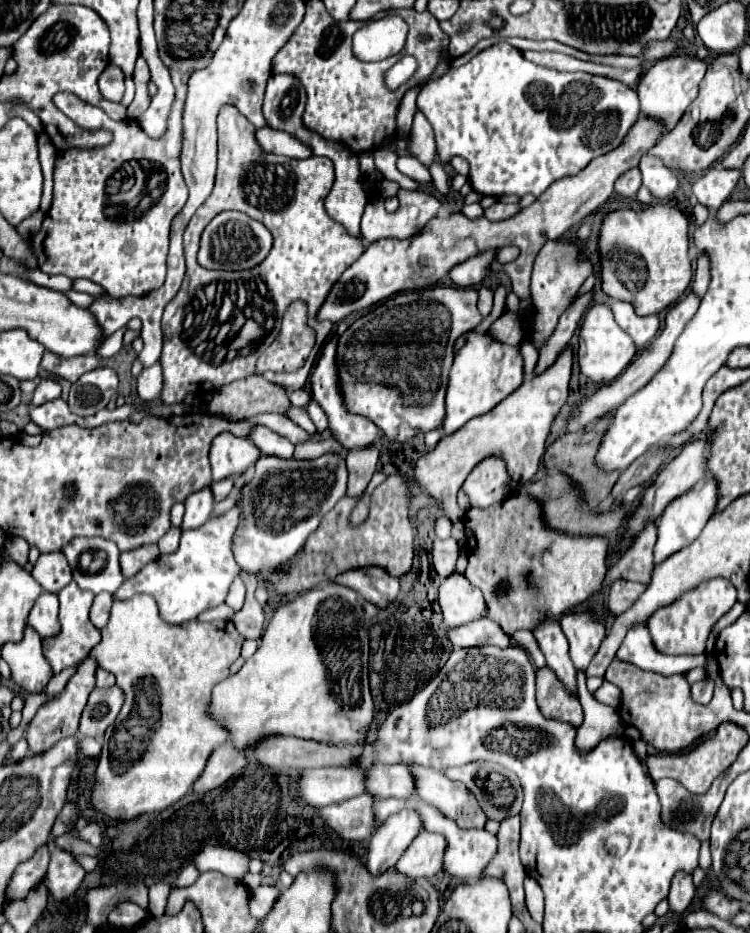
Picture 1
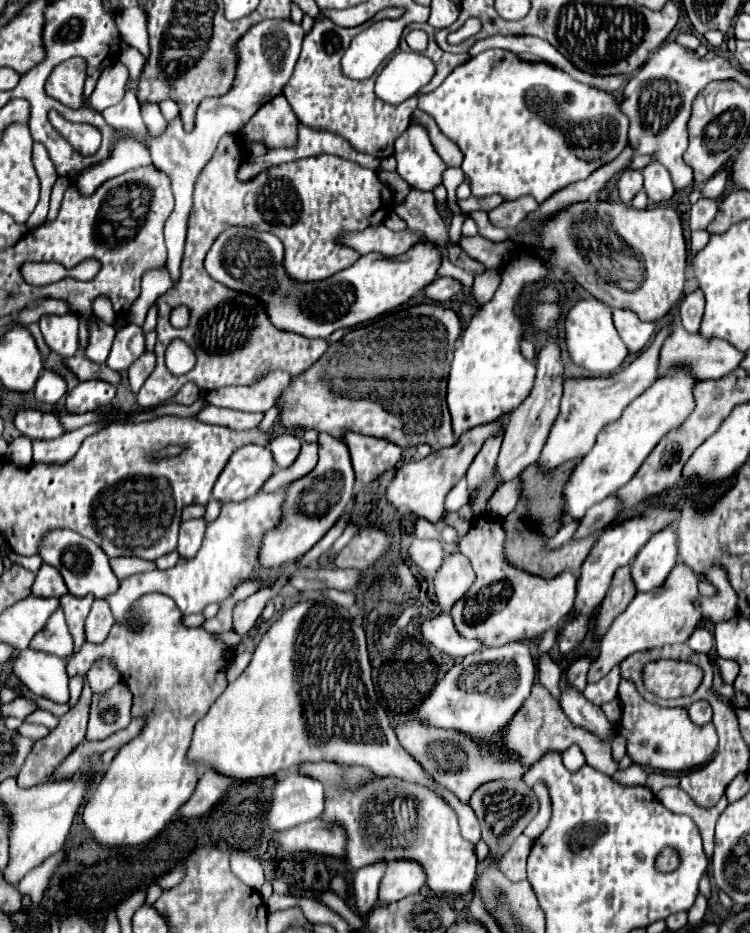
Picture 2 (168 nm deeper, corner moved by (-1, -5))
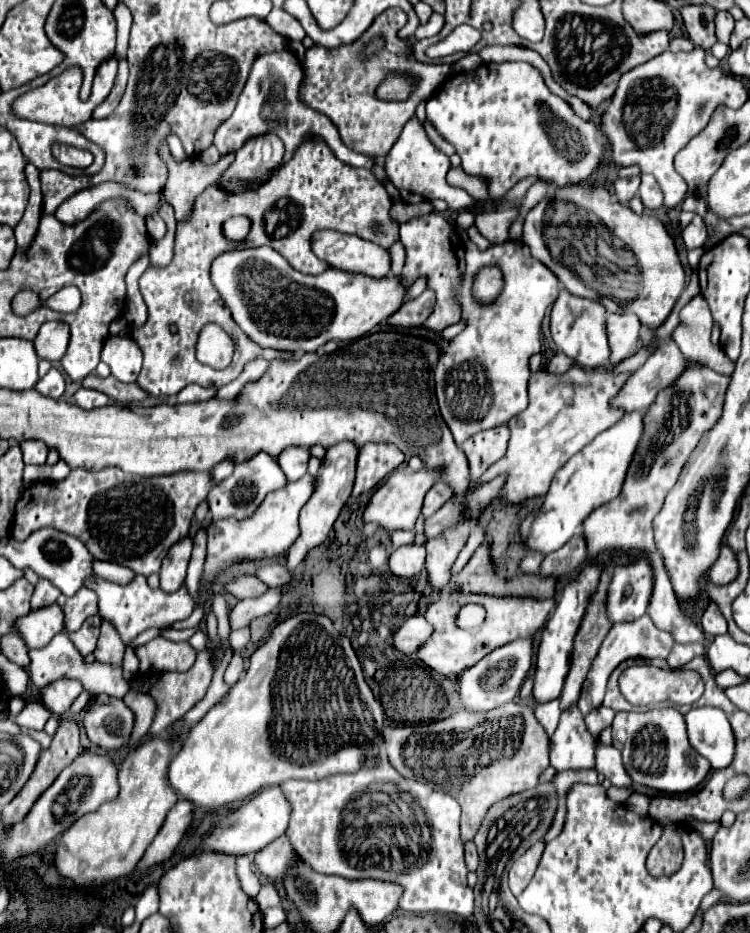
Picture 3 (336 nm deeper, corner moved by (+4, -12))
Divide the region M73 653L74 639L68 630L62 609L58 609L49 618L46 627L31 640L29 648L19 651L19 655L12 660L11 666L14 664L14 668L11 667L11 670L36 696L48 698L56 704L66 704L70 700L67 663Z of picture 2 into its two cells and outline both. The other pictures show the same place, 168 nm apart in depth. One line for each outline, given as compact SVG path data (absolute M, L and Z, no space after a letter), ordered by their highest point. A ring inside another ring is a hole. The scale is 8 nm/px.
M62 609L54 612L46 627L31 640L29 648L65 660L73 657L74 639L68 630Z
M26 648L12 660L14 668L11 670L36 696L48 698L56 704L66 704L70 700L67 663L68 660L59 656Z

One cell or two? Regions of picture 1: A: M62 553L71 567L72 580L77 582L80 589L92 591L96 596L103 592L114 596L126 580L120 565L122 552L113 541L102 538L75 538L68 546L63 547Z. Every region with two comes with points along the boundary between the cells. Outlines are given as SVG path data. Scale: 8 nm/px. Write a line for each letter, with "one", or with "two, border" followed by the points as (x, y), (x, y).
A: one

